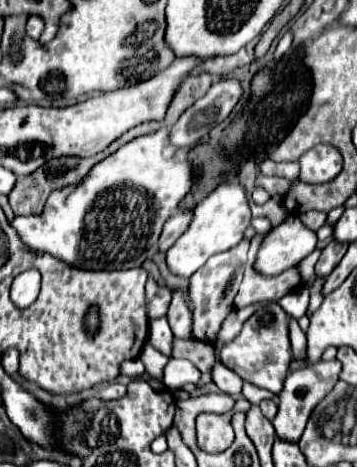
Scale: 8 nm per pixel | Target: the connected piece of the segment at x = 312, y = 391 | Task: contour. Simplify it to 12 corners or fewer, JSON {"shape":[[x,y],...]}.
{"shape":[[338,360],[286,376],[276,436],[298,442],[314,406],[334,388]]}

